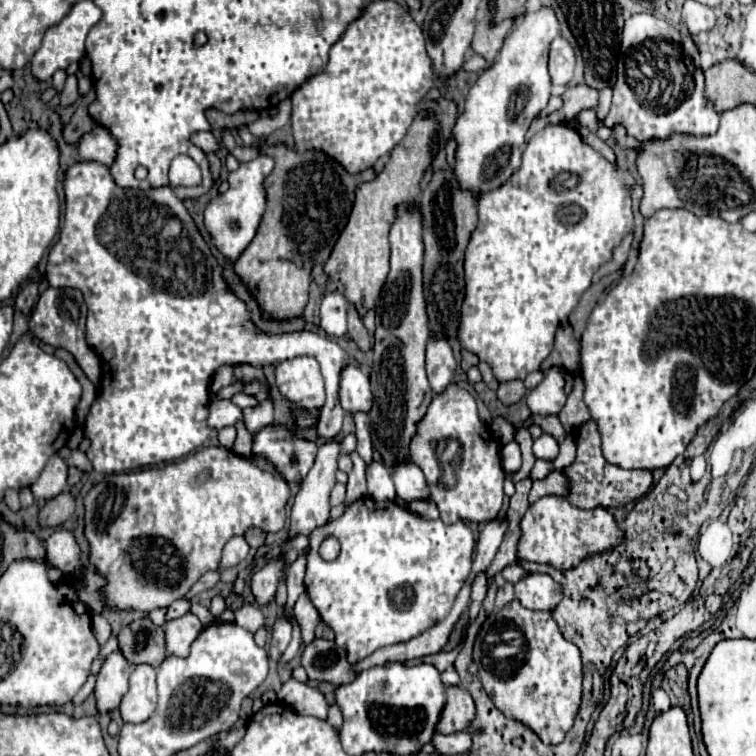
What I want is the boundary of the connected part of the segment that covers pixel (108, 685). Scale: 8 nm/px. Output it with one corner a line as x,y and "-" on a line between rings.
114,651
104,661
96,681
96,689
94,689
98,713
110,713
118,709
122,697
128,691
130,673
132,673
132,665
124,661
124,655
120,651

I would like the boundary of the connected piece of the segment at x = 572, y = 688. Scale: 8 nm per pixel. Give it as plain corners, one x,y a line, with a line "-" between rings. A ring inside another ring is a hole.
518,599
496,615
494,633
474,645
478,677
492,703
510,719
534,731
546,745
564,741
582,703
582,653
566,641
552,613
530,611

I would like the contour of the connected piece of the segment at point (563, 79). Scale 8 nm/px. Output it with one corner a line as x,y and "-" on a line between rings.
556,37
550,43
550,77
554,85
568,85
574,75
574,51
566,39

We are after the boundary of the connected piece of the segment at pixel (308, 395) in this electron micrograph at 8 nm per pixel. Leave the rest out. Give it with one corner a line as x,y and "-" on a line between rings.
314,357
286,359
276,365
276,385
288,401
308,411
322,409
326,403
324,379

